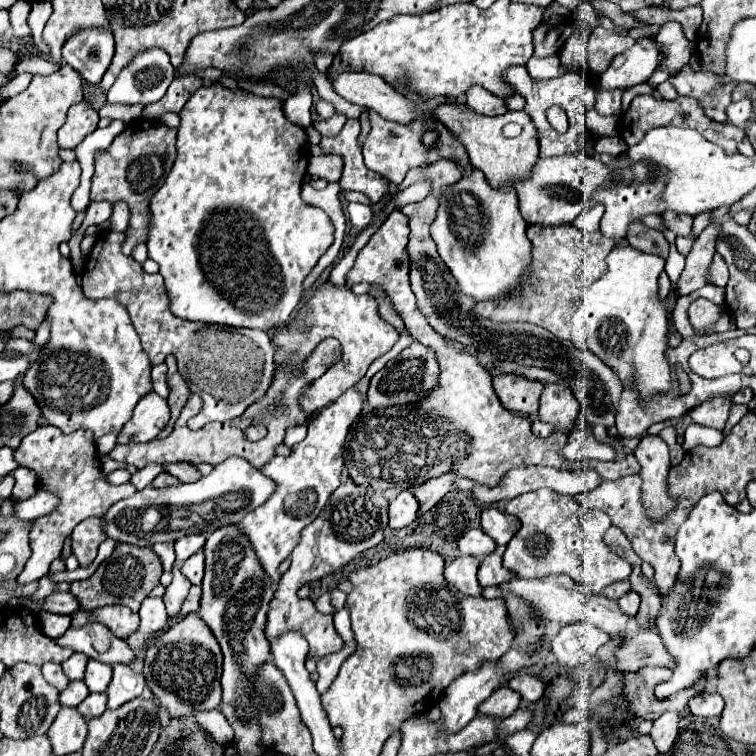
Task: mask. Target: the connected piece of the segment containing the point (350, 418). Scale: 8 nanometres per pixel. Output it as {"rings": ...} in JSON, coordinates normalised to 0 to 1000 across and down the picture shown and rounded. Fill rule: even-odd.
{"rings":[[[467,509],[446,530],[414,549],[414,554],[406,562],[406,578],[396,589],[388,589],[382,604],[366,602],[358,612],[353,612],[345,620],[348,626],[353,626],[353,631],[358,631],[366,639],[366,649],[364,655],[358,655],[353,665],[327,679],[313,694],[332,713],[332,721],[337,724],[337,731],[343,734],[348,753],[358,761],[364,774],[369,769],[366,747],[388,729],[388,724],[398,713],[398,702],[422,681],[438,652],[448,644],[448,628],[456,618],[456,583],[464,570],[464,562],[475,554],[480,544],[480,533],[483,522],[472,515],[472,509]]]}

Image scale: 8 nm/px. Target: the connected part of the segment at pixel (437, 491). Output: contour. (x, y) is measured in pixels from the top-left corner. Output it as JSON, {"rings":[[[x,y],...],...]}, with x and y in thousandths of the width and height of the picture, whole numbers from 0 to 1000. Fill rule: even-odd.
{"rings":[[[594,623],[589,628],[581,628],[575,634],[567,634],[560,642],[549,644],[546,655],[554,660],[554,668],[557,668],[554,671],[554,679],[562,679],[573,668],[578,668],[589,657],[589,652],[597,649],[602,631],[604,631],[604,623]]]}

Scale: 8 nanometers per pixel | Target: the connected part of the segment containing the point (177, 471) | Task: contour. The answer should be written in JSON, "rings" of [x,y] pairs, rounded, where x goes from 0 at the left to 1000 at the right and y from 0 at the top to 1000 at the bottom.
{"rings":[[[218,612],[216,620],[234,631],[239,639],[255,639],[266,634],[266,626],[255,612]]]}

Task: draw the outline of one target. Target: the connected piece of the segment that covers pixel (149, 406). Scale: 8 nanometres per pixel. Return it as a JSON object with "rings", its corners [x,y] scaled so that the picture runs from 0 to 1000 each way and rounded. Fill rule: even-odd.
{"rings":[[[208,520],[192,522],[176,541],[173,554],[157,573],[157,586],[194,586],[208,581],[208,575],[224,560],[224,538]]]}

